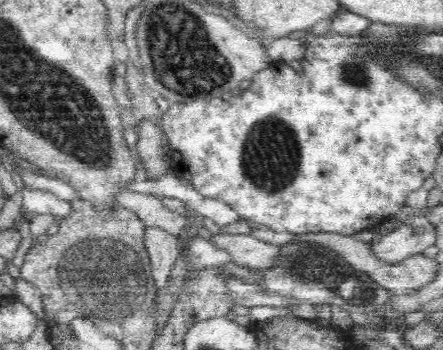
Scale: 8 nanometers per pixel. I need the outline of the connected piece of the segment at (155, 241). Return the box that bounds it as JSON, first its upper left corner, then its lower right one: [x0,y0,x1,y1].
[143,226,179,289]

